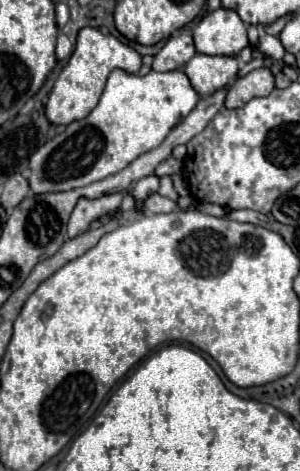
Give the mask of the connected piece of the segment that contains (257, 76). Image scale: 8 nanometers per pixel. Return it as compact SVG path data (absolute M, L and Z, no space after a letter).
M259 68L249 72L247 76L237 78L225 96L225 108L239 108L245 106L249 100L259 96L269 96L275 88L273 74L269 68Z

